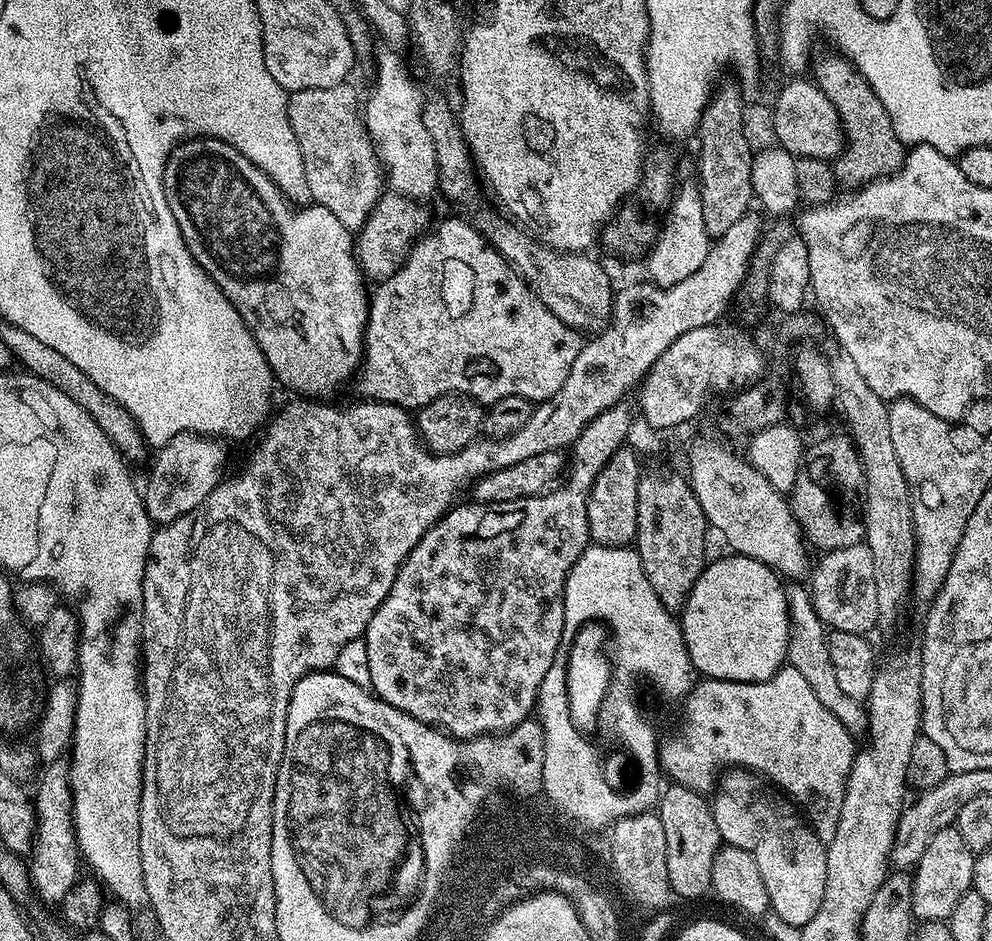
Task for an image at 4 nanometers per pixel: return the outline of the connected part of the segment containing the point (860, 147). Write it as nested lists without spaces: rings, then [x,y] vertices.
[[[831,55],[820,56],[817,60],[815,57],[810,76],[822,94],[834,102],[834,110],[838,110],[838,118],[844,127],[844,150],[834,161],[836,179],[845,189],[855,190],[897,172],[904,165],[906,145],[898,138],[890,114],[886,114],[886,106],[882,106],[870,82],[866,82],[864,75],[845,56]]]

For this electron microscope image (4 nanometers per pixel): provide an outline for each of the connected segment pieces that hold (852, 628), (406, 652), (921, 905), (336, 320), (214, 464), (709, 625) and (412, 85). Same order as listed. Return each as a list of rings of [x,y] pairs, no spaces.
[[[861,542],[854,546],[842,546],[842,550],[830,550],[823,553],[815,561],[810,572],[810,591],[812,593],[812,605],[818,614],[818,618],[831,631],[834,632],[859,632],[871,633],[871,628],[877,627],[880,615],[878,614],[878,594],[874,591],[874,558],[870,554],[868,545]]]
[[[628,402],[610,406],[610,410],[602,410],[602,414],[598,414],[598,418],[594,418],[594,422],[590,422],[590,426],[586,426],[586,430],[582,430],[582,434],[578,434],[578,438],[570,446],[570,467],[562,482],[557,483],[551,490],[542,492],[539,496],[518,498],[514,502],[498,502],[497,504],[471,502],[472,504],[464,505],[461,503],[459,506],[449,508],[447,514],[433,528],[426,530],[418,546],[410,550],[410,554],[404,560],[404,565],[398,570],[394,578],[394,586],[390,586],[390,594],[386,594],[374,618],[370,618],[368,628],[362,637],[362,643],[366,646],[366,658],[370,662],[371,691],[375,695],[424,724],[446,730],[447,735],[453,738],[506,734],[533,715],[540,699],[542,678],[546,678],[546,670],[550,670],[550,662],[554,662],[554,654],[558,654],[558,642],[562,642],[566,578],[574,562],[578,562],[578,558],[590,544],[586,518],[590,490],[602,466],[610,462],[610,458],[614,458],[618,449],[625,447],[627,440],[624,439],[632,428],[632,412],[634,416],[633,405],[631,408]]]
[[[953,826],[938,830],[934,838],[926,846],[926,854],[917,862],[911,873],[912,889],[914,890],[914,906],[912,915],[917,921],[947,922],[950,914],[954,914],[954,906],[958,906],[958,898],[973,887],[976,856],[962,842],[962,834]]]
[[[189,138],[178,144],[175,151],[168,156],[164,167],[164,193],[166,202],[178,222],[178,230],[197,266],[220,287],[234,310],[238,310],[257,346],[263,350],[273,377],[279,383],[281,380],[290,391],[296,392],[292,394],[300,398],[328,398],[331,392],[338,391],[351,376],[353,379],[357,375],[358,365],[364,358],[364,327],[368,325],[370,296],[367,291],[364,293],[366,281],[360,271],[360,265],[356,262],[353,233],[346,226],[342,226],[342,222],[338,222],[338,218],[334,218],[330,210],[315,202],[297,207],[282,194],[278,185],[261,168],[250,162],[250,158],[246,158],[226,142],[207,138]]]
[[[183,432],[182,434],[178,434],[174,438],[170,440],[170,442],[166,442],[163,446],[158,449],[155,453],[156,461],[152,464],[152,469],[148,472],[148,481],[145,484],[142,484],[142,499],[144,502],[144,509],[146,510],[146,514],[152,519],[153,525],[163,526],[165,524],[169,524],[170,522],[174,522],[178,518],[182,518],[187,514],[187,512],[193,512],[199,504],[206,499],[206,497],[221,484],[221,482],[225,479],[226,473],[224,473],[224,463],[228,460],[228,452],[223,448],[221,441],[219,439],[213,438],[211,436],[201,436],[195,432]]]
[[[737,554],[728,556],[705,567],[679,613],[686,650],[701,677],[747,684],[769,680],[788,659],[790,622],[785,585],[762,562]]]
[[[377,51],[374,56],[376,64],[376,81],[372,84],[372,93],[363,101],[362,115],[364,125],[368,127],[368,137],[376,145],[376,154],[380,158],[386,177],[386,184],[399,196],[410,196],[420,202],[437,191],[439,170],[435,160],[434,142],[426,130],[423,110],[426,96],[416,85],[416,80],[408,76],[408,68],[399,56],[399,51]]]

